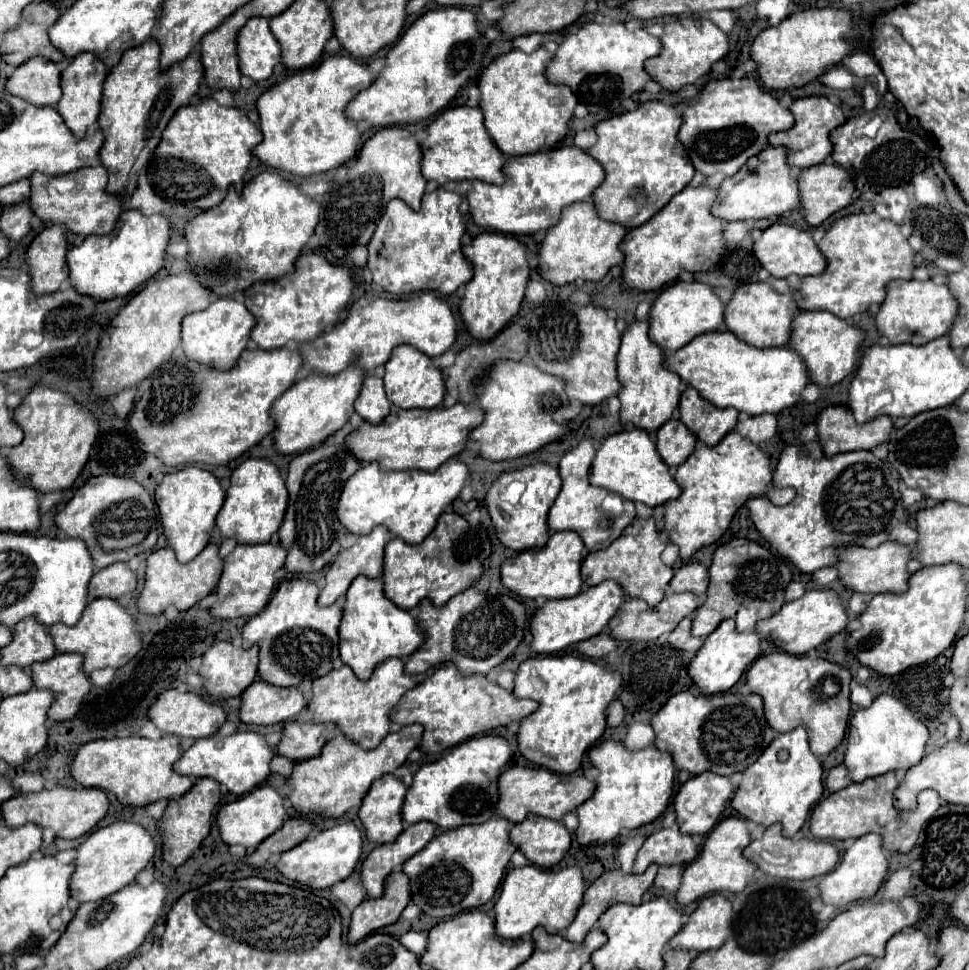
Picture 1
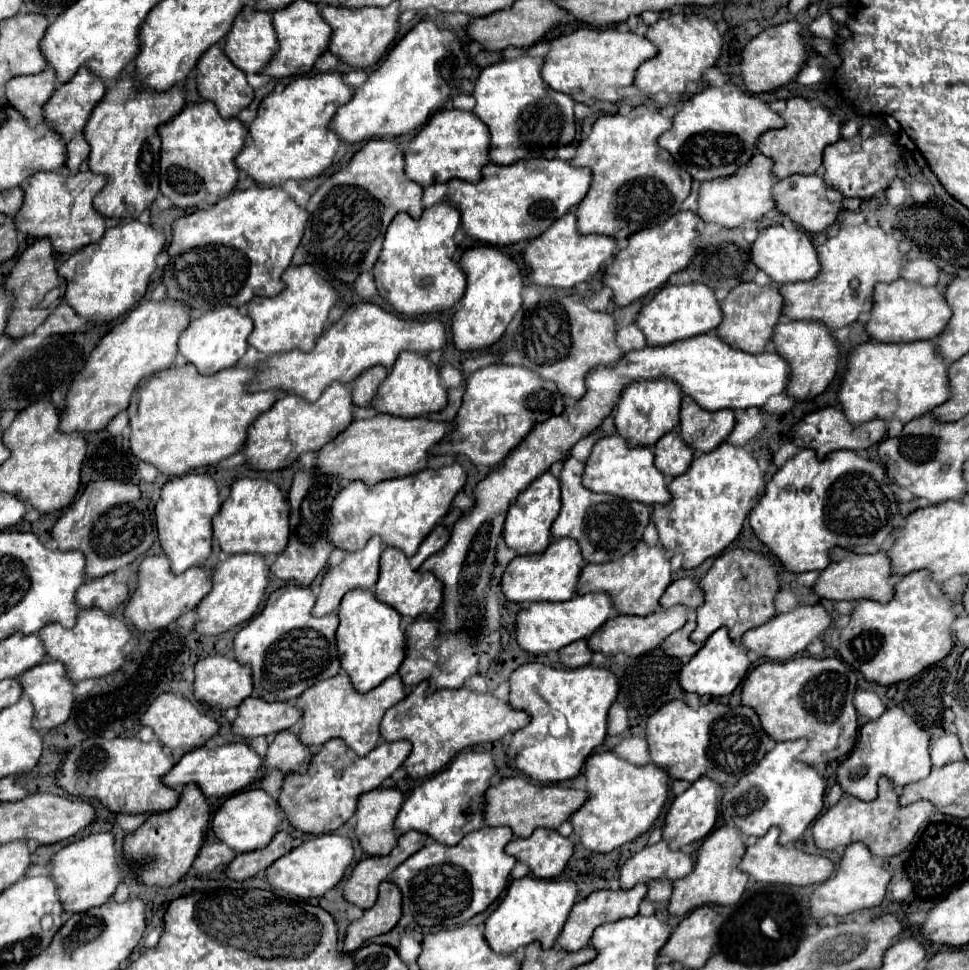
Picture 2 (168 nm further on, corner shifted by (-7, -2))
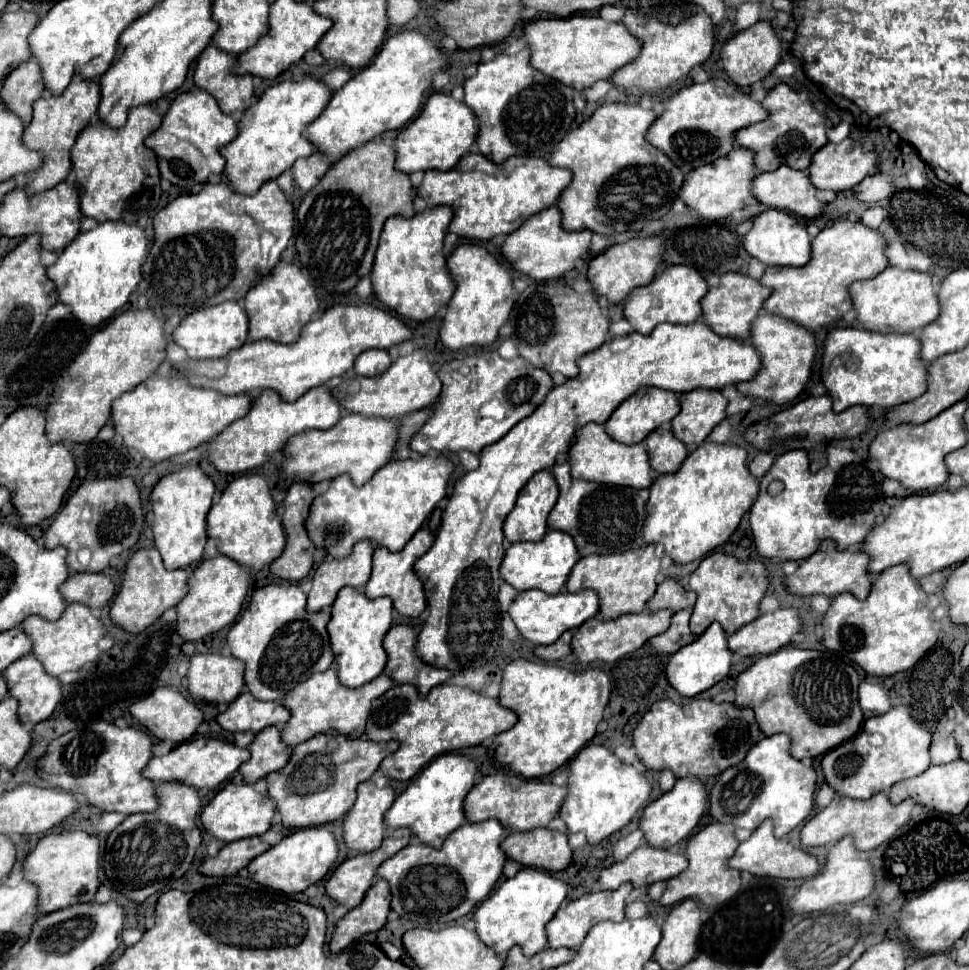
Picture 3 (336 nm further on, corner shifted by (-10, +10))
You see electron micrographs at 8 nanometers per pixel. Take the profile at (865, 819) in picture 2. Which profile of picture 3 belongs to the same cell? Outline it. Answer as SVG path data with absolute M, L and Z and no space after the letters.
M875 794L869 800L847 800L833 798L833 802L817 812L803 828L801 828L801 844L805 848L829 846L841 840L843 836L851 836L855 840L855 848L859 850L875 850L883 842L891 842L897 838L899 828L909 820L911 810L915 808L913 800L903 800L901 804L891 804L885 794Z

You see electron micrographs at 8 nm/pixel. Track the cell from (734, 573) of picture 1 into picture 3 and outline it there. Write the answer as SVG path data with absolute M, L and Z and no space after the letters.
M715 552L699 564L699 568L689 576L689 590L697 594L691 616L691 632L701 636L709 624L719 622L725 634L733 634L741 626L749 624L759 616L759 602L767 590L767 570L761 562L739 562L733 556Z

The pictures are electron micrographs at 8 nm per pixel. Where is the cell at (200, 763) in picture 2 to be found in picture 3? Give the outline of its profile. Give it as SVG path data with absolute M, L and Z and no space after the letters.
M195 738L189 742L179 744L177 748L173 748L169 754L159 756L159 758L151 758L147 768L143 768L143 776L147 776L147 780L159 784L159 782L181 782L193 788L217 788L219 784L223 784L231 774L237 772L237 768L249 758L247 748L239 748L231 742L223 742L223 740L215 740L215 738Z

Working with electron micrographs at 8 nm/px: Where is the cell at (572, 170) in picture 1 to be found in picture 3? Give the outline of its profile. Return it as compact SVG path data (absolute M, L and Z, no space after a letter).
M469 152L459 164L447 172L427 170L417 196L433 206L451 206L453 220L447 232L453 232L469 240L491 240L499 234L511 234L529 216L553 206L571 182L571 172L567 168L555 168L543 158L513 156L503 164L495 164L483 154Z

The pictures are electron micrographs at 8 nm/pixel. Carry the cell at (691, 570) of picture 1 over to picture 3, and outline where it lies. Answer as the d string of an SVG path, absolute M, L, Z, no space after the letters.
M667 578L657 586L655 596L647 602L647 610L657 612L657 610L671 608L673 612L679 612L691 608L695 604L695 598L697 598L695 592L685 592L677 580Z

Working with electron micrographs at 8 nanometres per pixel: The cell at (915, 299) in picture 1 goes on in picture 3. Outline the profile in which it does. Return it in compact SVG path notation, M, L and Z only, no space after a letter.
M887 266L879 276L871 280L859 280L849 288L853 308L857 312L857 320L865 330L873 332L917 332L925 324L931 324L939 316L939 300L933 286L933 280L925 272L917 270L901 270L895 266Z

